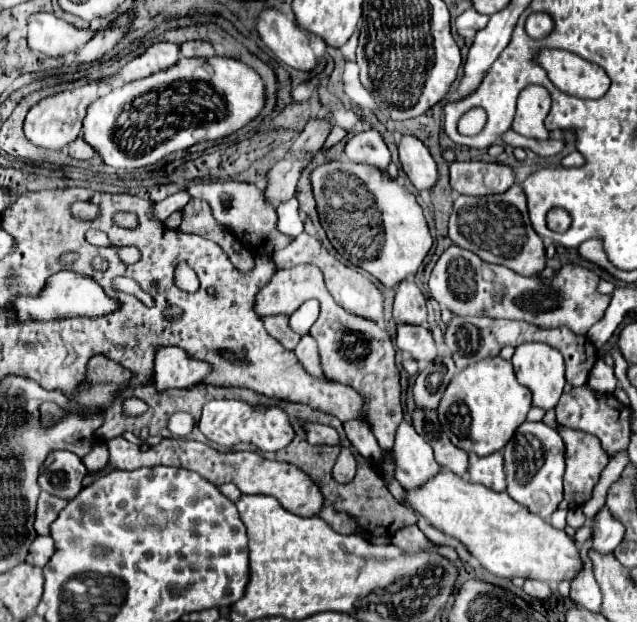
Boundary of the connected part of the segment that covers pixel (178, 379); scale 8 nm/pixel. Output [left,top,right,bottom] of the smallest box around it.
[154,347,212,391]

